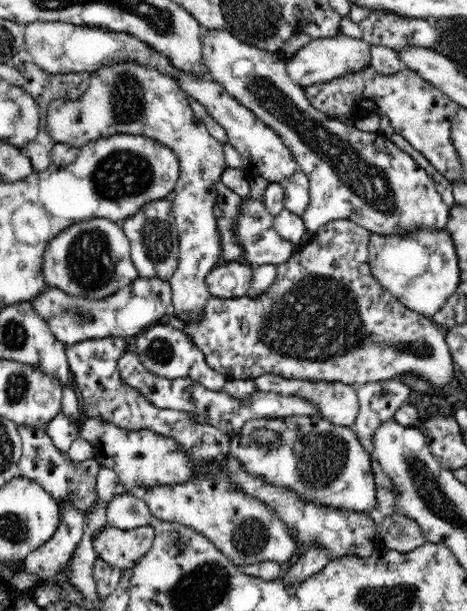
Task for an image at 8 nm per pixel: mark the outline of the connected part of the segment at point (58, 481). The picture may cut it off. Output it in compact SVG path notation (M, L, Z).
M17 424L17 431L21 436L21 442L23 442L23 449L18 463L21 476L41 485L56 500L63 499L63 497L67 499L68 497L68 499L72 499L72 503L77 509L87 512L97 501L95 479L102 465L95 458L73 462L67 454L63 454L55 448L44 429Z

